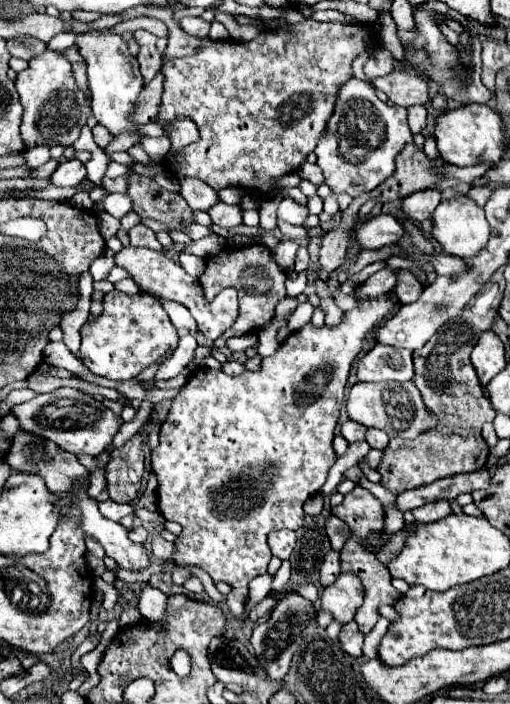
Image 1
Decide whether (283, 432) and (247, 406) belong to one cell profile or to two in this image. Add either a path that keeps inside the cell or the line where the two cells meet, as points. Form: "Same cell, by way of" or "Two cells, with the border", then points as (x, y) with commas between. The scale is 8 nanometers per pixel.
Same cell, by way of (280, 436)

